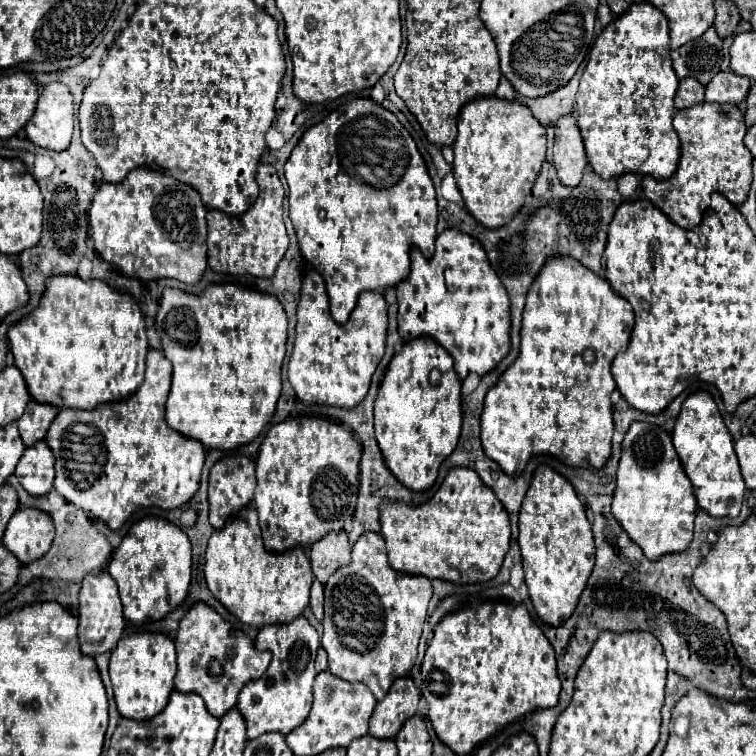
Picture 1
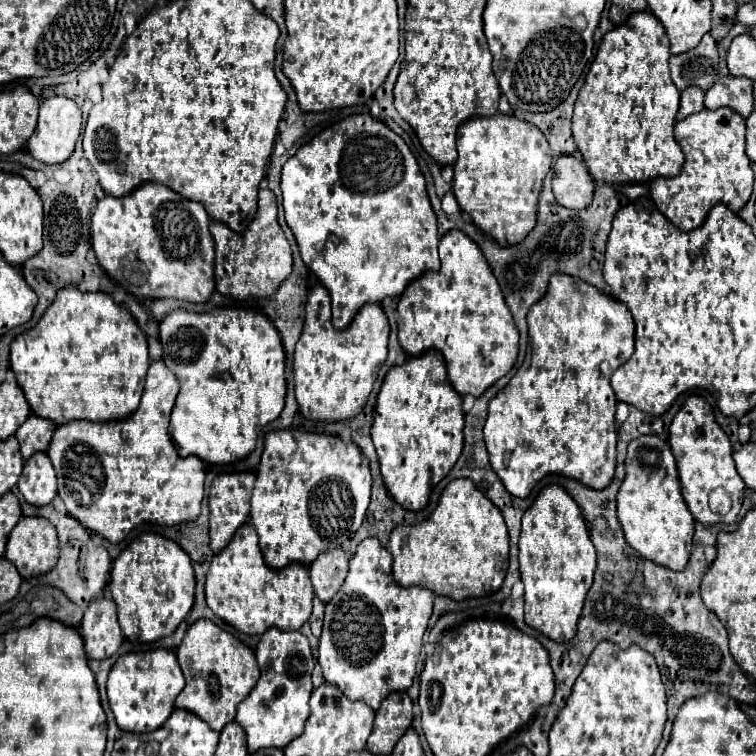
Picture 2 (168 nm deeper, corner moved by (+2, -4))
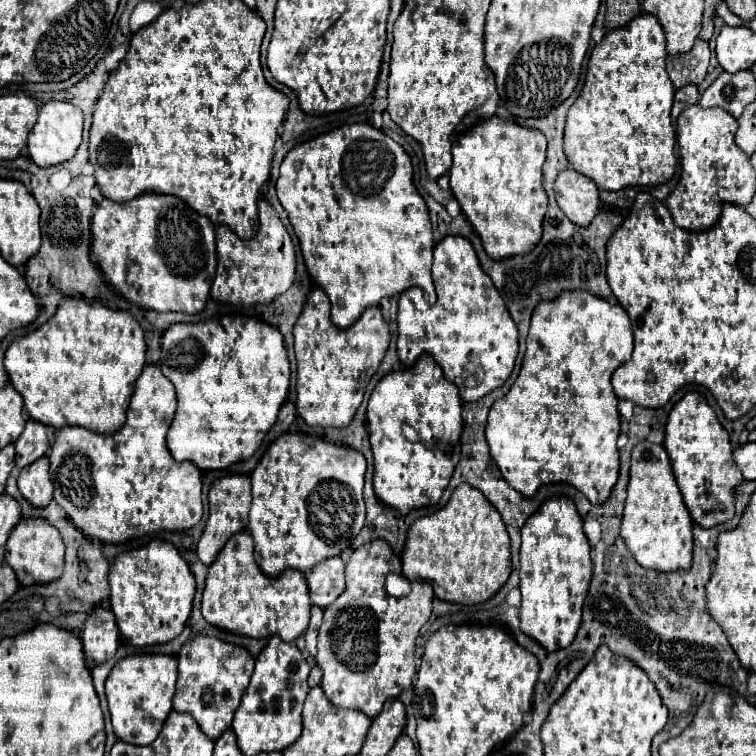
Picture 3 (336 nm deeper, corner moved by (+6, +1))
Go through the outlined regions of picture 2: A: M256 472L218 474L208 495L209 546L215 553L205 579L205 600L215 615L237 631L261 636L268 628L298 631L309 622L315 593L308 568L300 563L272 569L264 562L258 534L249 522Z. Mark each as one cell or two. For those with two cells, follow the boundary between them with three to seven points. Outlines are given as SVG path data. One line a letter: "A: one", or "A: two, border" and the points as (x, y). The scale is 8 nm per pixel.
A: two, border (248, 521), (242, 524), (233, 533), (227, 545), (215, 554)

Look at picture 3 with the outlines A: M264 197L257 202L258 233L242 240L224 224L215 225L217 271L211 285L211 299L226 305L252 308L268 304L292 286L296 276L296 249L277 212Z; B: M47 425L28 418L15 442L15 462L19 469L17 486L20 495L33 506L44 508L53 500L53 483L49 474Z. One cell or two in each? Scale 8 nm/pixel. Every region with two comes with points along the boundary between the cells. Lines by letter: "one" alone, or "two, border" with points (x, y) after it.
A: one
B: two, border (47, 454), (41, 455), (19, 469)

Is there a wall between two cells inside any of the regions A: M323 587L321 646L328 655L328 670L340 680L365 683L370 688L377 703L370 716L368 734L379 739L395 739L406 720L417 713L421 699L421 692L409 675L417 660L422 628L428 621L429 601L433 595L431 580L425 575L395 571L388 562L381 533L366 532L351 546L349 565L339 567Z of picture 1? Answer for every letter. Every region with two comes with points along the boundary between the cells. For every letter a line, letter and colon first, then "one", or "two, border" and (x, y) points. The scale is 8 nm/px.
A: two, border (408, 676), (398, 676), (391, 683), (383, 697), (377, 701)

